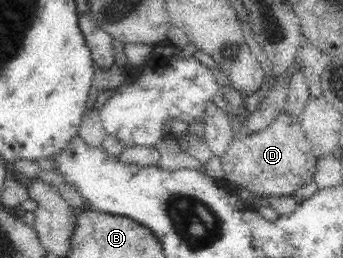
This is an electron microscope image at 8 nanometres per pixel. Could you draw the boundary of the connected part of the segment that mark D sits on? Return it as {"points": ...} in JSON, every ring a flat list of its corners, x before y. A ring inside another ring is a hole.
{"points":[[281,112,267,128,257,134,241,134,233,138,221,158,224,178,236,188,244,188,256,196,293,197,299,188,314,182,316,158,305,136,299,118]]}

